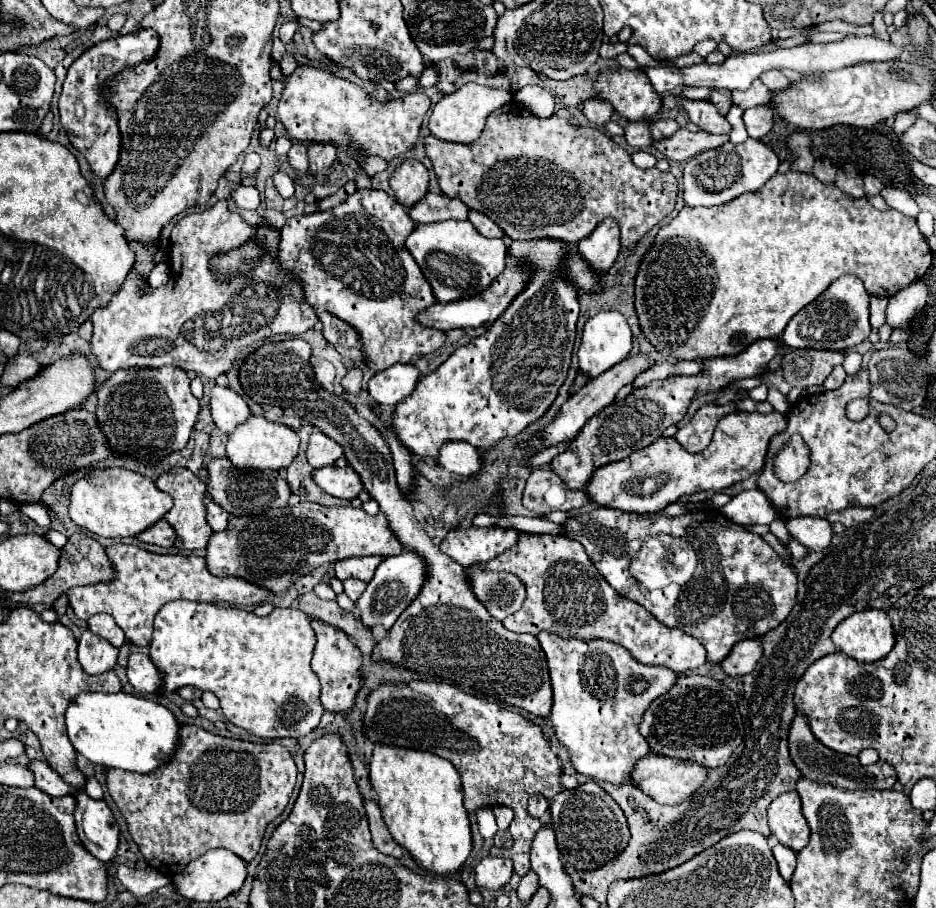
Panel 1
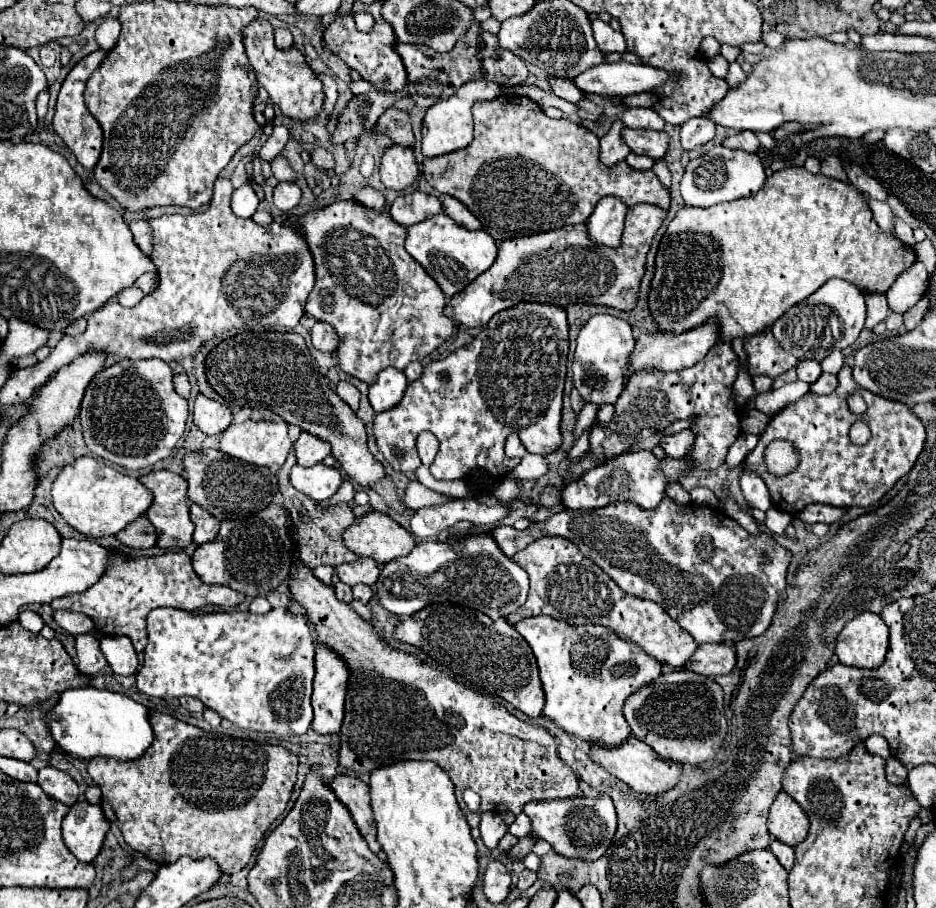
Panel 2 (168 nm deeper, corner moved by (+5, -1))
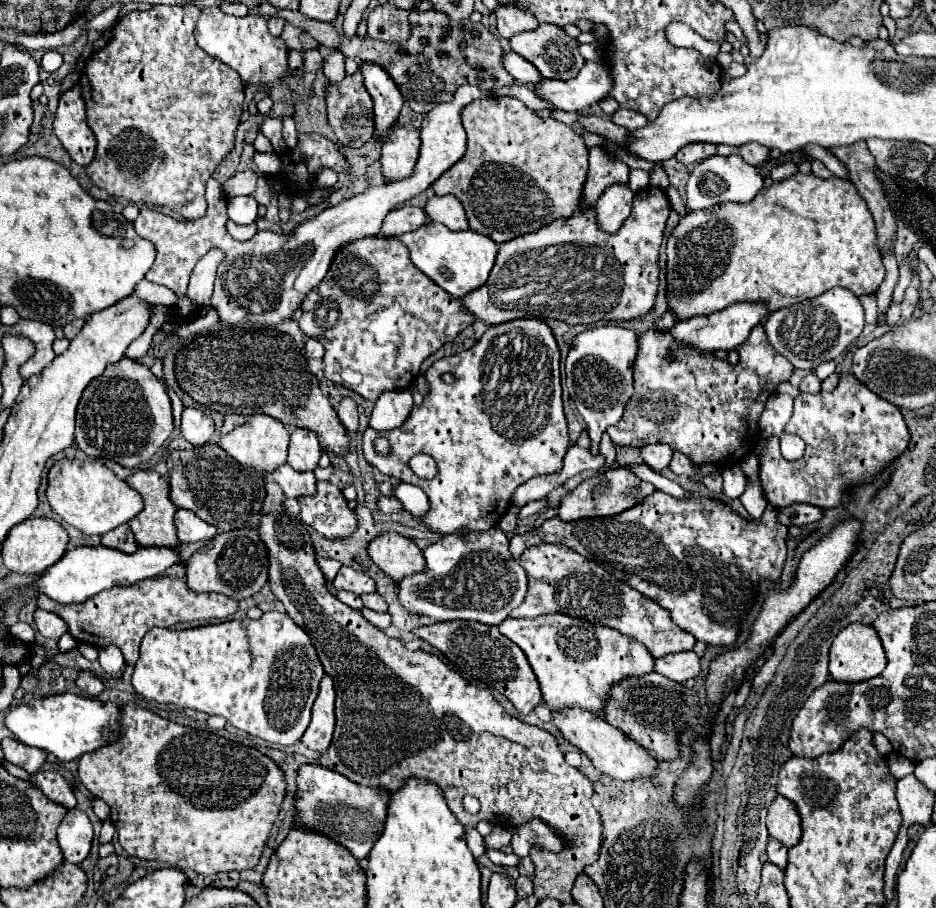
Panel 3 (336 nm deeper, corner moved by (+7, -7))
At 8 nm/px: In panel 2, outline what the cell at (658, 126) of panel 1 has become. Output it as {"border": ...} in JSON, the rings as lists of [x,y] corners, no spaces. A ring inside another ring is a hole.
{"border":[[[634,107],[628,109],[622,115],[622,123],[626,127],[634,127],[634,129],[656,129],[662,131],[664,129],[664,121],[658,113],[654,113],[654,109],[646,109],[646,107]]]}

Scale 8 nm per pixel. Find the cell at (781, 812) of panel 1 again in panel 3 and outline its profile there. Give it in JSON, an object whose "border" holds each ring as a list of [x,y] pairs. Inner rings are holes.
{"border":[[[778,795],[772,801],[772,805],[768,809],[766,825],[768,825],[770,837],[778,839],[786,847],[794,847],[800,841],[800,837],[802,837],[800,815],[798,815],[794,803],[788,801],[782,795]]]}

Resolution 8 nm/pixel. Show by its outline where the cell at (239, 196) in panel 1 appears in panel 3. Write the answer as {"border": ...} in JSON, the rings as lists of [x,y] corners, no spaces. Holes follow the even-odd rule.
{"border":[[[232,197],[228,199],[228,217],[238,225],[248,225],[256,221],[258,203],[254,197]]]}

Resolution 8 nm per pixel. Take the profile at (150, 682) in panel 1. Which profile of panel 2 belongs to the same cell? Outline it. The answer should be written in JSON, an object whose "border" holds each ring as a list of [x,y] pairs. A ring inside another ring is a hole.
{"border":[[[102,637],[100,639],[100,651],[108,661],[108,667],[116,675],[134,675],[138,669],[138,657],[136,651],[130,645],[130,639],[120,637]]]}

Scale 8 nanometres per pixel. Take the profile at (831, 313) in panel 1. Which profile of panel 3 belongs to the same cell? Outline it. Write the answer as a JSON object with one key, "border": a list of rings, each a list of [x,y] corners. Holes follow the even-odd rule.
{"border":[[[830,289],[814,299],[802,301],[770,313],[764,331],[772,347],[794,367],[812,371],[824,361],[834,361],[864,329],[864,309],[860,299],[848,289]]]}

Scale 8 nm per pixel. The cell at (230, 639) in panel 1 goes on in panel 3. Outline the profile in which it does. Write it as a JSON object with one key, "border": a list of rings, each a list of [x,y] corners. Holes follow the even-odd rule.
{"border":[[[264,613],[260,619],[234,619],[196,629],[152,629],[144,635],[140,659],[134,665],[132,685],[136,693],[156,703],[190,707],[208,715],[220,715],[244,733],[276,745],[294,745],[310,723],[310,709],[318,695],[318,683],[324,675],[322,663],[310,637],[286,615]]]}

